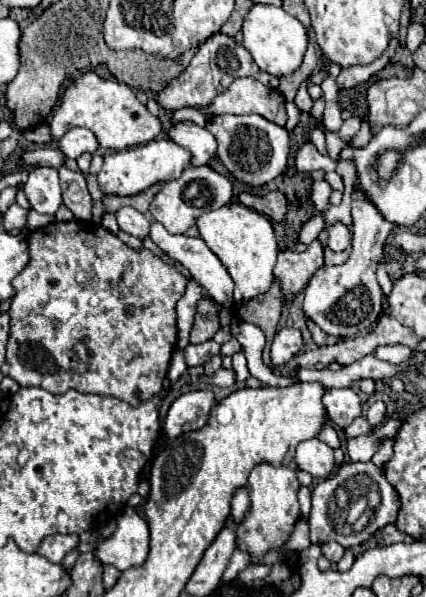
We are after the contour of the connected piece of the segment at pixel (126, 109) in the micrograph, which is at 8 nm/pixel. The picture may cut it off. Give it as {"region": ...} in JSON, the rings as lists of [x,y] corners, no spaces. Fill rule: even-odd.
{"region":[[[87,71],[71,81],[65,89],[59,107],[51,117],[51,135],[53,139],[63,137],[71,127],[87,127],[97,137],[97,143],[103,149],[123,151],[153,141],[161,133],[161,121],[153,117],[147,107],[139,103],[135,91],[129,85],[119,81],[103,79],[93,71]]]}

